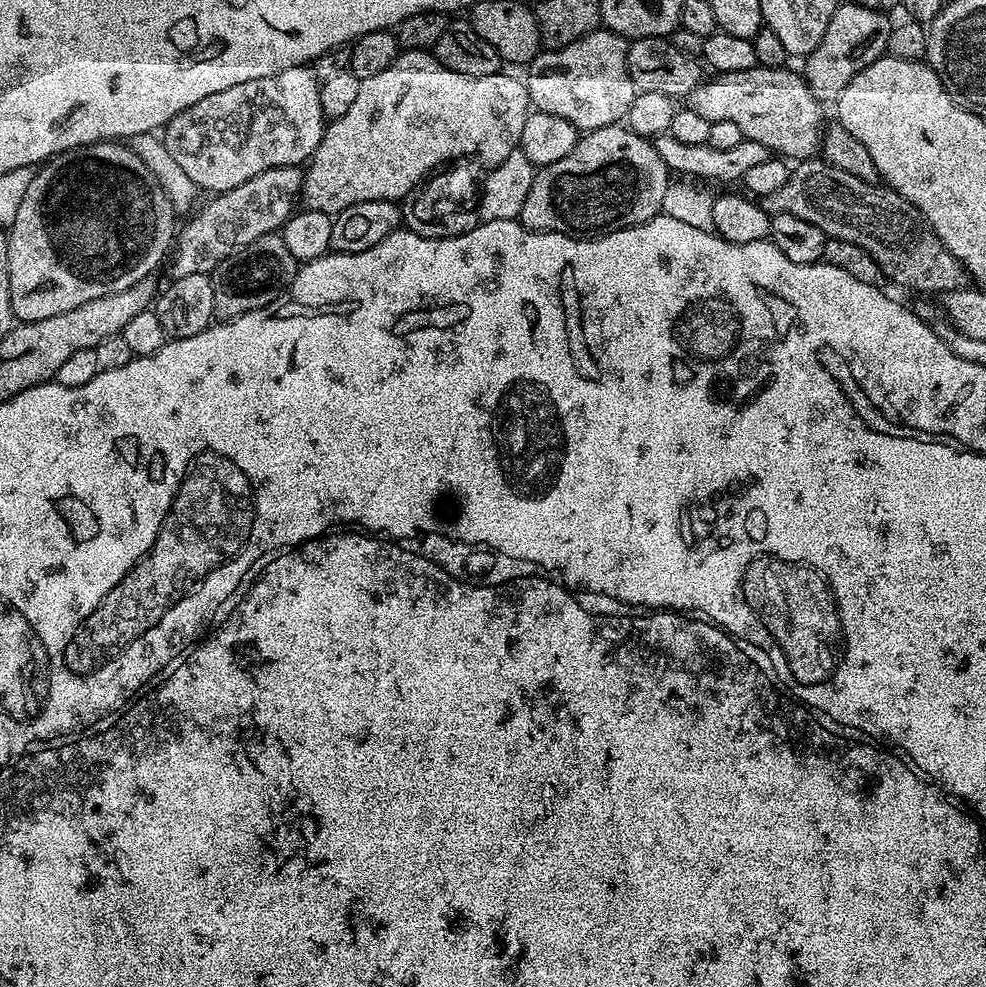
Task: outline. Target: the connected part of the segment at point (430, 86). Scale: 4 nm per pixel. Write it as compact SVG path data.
M401 51L386 70L374 74L374 78L361 80L350 111L325 127L318 150L314 150L303 169L304 185L300 191L303 207L338 214L346 210L346 206L354 206L354 202L400 202L421 180L449 162L461 158L475 158L487 166L506 162L506 158L517 151L522 126L526 126L530 111L527 83L521 77L519 80L516 76L507 76L506 72L501 70L482 78L470 78L458 74L458 70L444 68L431 51Z

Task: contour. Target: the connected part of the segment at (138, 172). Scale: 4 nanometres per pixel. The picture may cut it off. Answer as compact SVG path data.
M105 142L103 144L87 144L84 148L73 148L70 152L62 152L52 157L33 175L30 186L26 186L26 194L22 194L22 202L18 202L18 214L14 214L14 222L7 229L8 261L10 262L10 306L13 317L17 321L27 322L54 318L54 314L66 314L66 310L74 310L86 302L94 302L94 298L109 296L115 292L126 290L140 280L149 279L152 271L169 255L178 236L178 213L173 208L170 198L166 198L166 190L150 174L150 166L134 154L134 150L124 142Z

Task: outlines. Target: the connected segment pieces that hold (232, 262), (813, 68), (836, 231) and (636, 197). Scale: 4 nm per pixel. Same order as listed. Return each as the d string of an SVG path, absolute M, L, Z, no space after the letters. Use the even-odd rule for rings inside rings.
M271 232L262 238L250 242L238 254L226 258L211 272L214 286L214 317L217 321L233 320L250 310L270 306L292 284L296 276L298 261L290 250L286 250L283 235Z
M859 2L837 3L834 18L830 18L830 26L826 26L826 34L822 34L822 42L818 42L818 46L803 61L802 67L804 81L821 102L837 100L859 72L887 53L893 26L888 16L887 11L867 8Z
M809 158L799 161L789 171L786 183L774 194L759 197L758 203L769 214L794 214L794 218L803 218L822 230L825 237L842 242L854 242L854 246L862 246L882 266L885 281L897 284L900 288L913 288L916 292L953 292L955 288L965 287L970 277L963 266L942 246L942 242L934 234L934 230L924 220L924 216L913 204L908 204L892 188L868 184L862 178L854 178L854 174L846 174L846 170L838 170L838 166L827 164L822 158Z
M623 123L611 124L583 133L566 158L558 158L558 162L537 171L530 194L526 194L526 202L522 202L518 220L531 232L557 232L577 238L604 236L608 232L644 224L661 215L669 185L670 173L655 143L647 136L634 134Z

